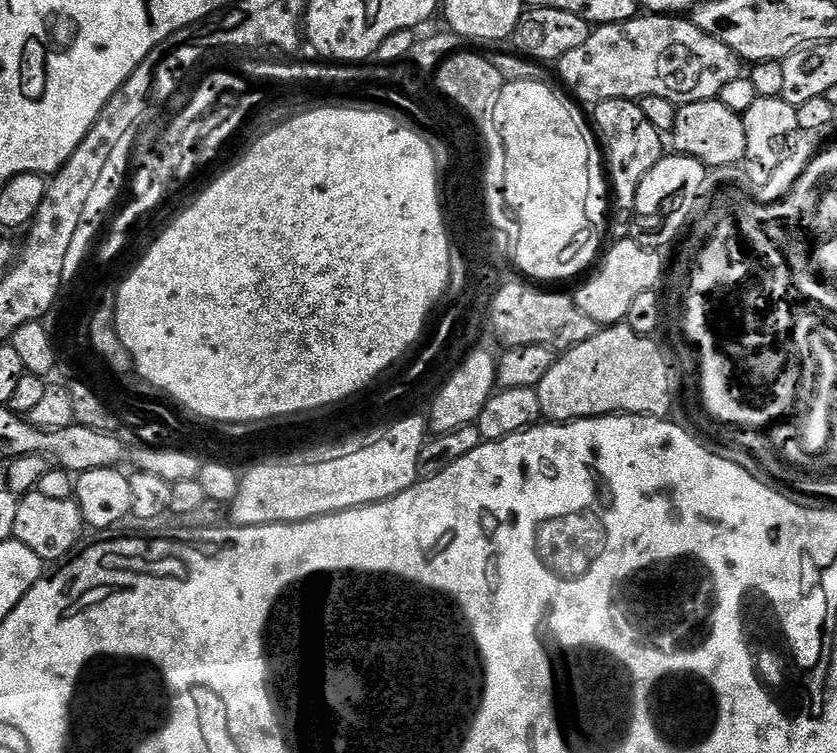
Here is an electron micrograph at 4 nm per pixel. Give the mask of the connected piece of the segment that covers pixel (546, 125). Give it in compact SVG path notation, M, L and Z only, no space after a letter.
M509 79L492 106L490 120L500 135L499 147L508 155L508 200L512 200L516 212L520 212L520 224L524 224L520 260L515 267L536 282L568 280L588 263L591 265L601 251L600 235L604 232L608 204L610 208L610 184L602 167L596 133L591 127L580 125L577 105L568 100L563 100L550 85L540 80Z

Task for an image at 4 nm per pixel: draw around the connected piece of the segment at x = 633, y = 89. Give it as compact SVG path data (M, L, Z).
M637 14L633 20L621 24L602 24L593 27L590 38L570 50L570 54L562 54L558 61L560 80L573 92L581 105L595 106L602 100L645 100L648 96L666 98L674 105L690 102L706 102L717 99L722 86L734 82L742 75L742 61L718 38L698 30L691 19L681 18L676 14Z

